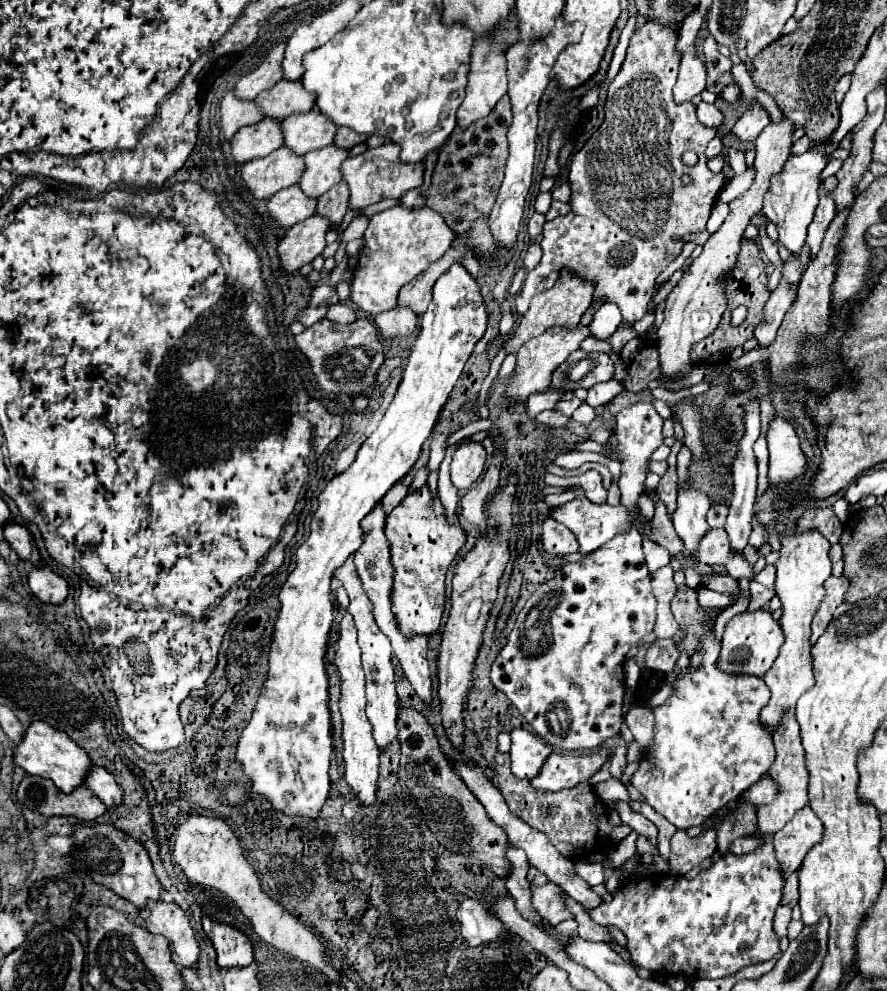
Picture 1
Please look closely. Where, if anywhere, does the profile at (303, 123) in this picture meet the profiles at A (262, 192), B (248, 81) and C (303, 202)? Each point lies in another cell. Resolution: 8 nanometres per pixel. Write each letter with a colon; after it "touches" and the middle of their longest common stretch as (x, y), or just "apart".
A: touches (293, 150)
B: apart
C: apart

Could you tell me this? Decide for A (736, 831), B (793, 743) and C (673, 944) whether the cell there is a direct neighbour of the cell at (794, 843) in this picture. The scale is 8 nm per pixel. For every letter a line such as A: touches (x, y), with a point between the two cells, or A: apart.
A: apart
B: touches (791, 818)
C: touches (776, 857)

